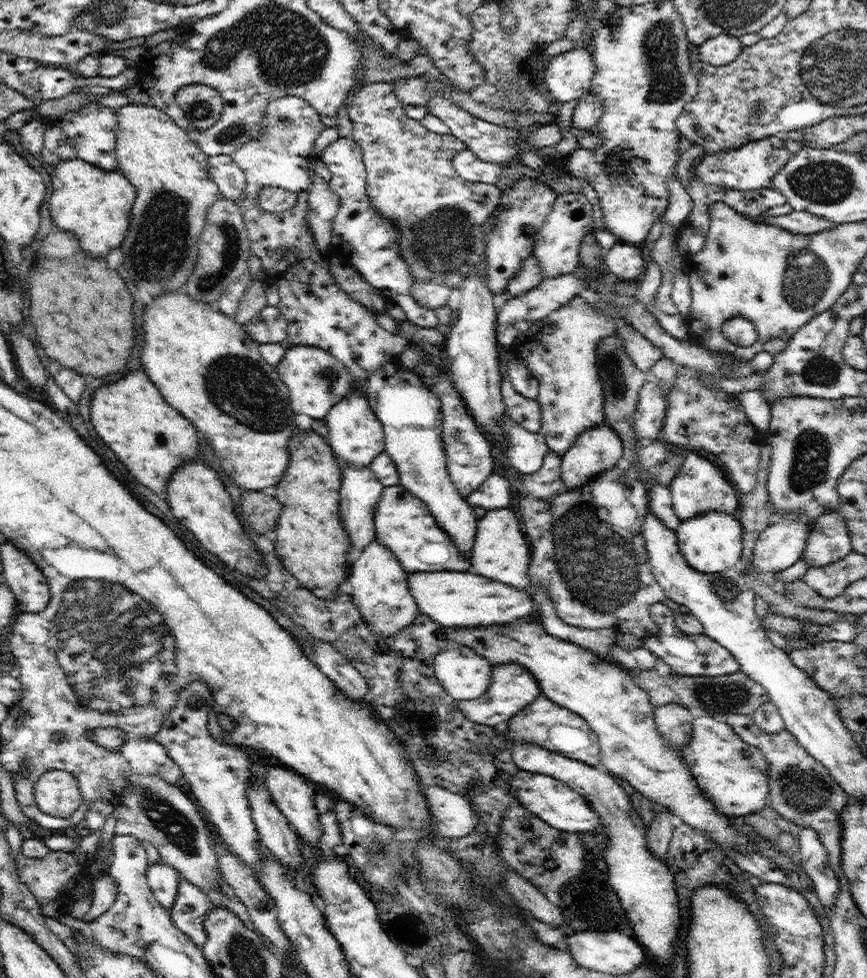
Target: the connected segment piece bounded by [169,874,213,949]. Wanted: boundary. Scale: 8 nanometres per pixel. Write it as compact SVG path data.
M179 874L178 894L169 914L176 928L200 949L207 939L203 923L213 910L212 906L206 891L194 886L190 880L186 880L182 874Z

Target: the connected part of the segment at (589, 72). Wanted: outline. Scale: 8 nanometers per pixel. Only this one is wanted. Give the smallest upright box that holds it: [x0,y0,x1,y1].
[542,44,596,104]

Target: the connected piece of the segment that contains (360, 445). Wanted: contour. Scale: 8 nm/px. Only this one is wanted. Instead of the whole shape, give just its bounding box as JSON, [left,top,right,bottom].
[324,385,385,467]

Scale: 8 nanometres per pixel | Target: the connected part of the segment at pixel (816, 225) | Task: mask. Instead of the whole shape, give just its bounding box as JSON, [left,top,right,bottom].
[758,210,839,235]

